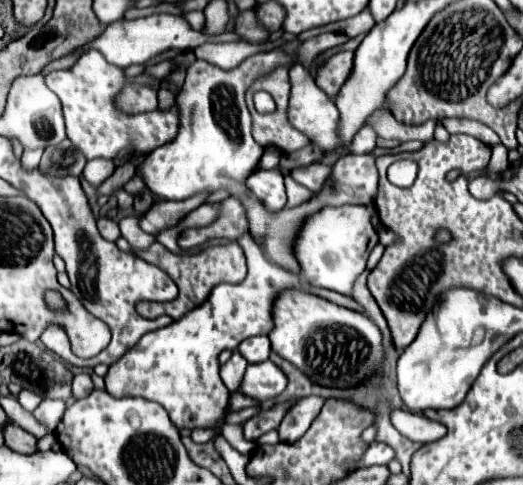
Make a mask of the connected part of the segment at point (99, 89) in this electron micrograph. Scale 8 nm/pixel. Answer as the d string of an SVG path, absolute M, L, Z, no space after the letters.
M88 50L76 60L76 64L72 68L54 70L46 76L48 88L52 92L56 92L56 96L62 102L66 134L84 152L84 156L88 160L114 158L124 148L130 148L134 154L148 154L154 148L174 140L174 136L178 134L176 106L172 106L166 112L154 110L154 112L146 112L146 114L138 114L138 116L126 116L114 106L116 94L130 82L148 84L152 88L160 86L160 80L142 76L142 74L136 78L126 78L124 70L106 62L106 58L98 50Z

